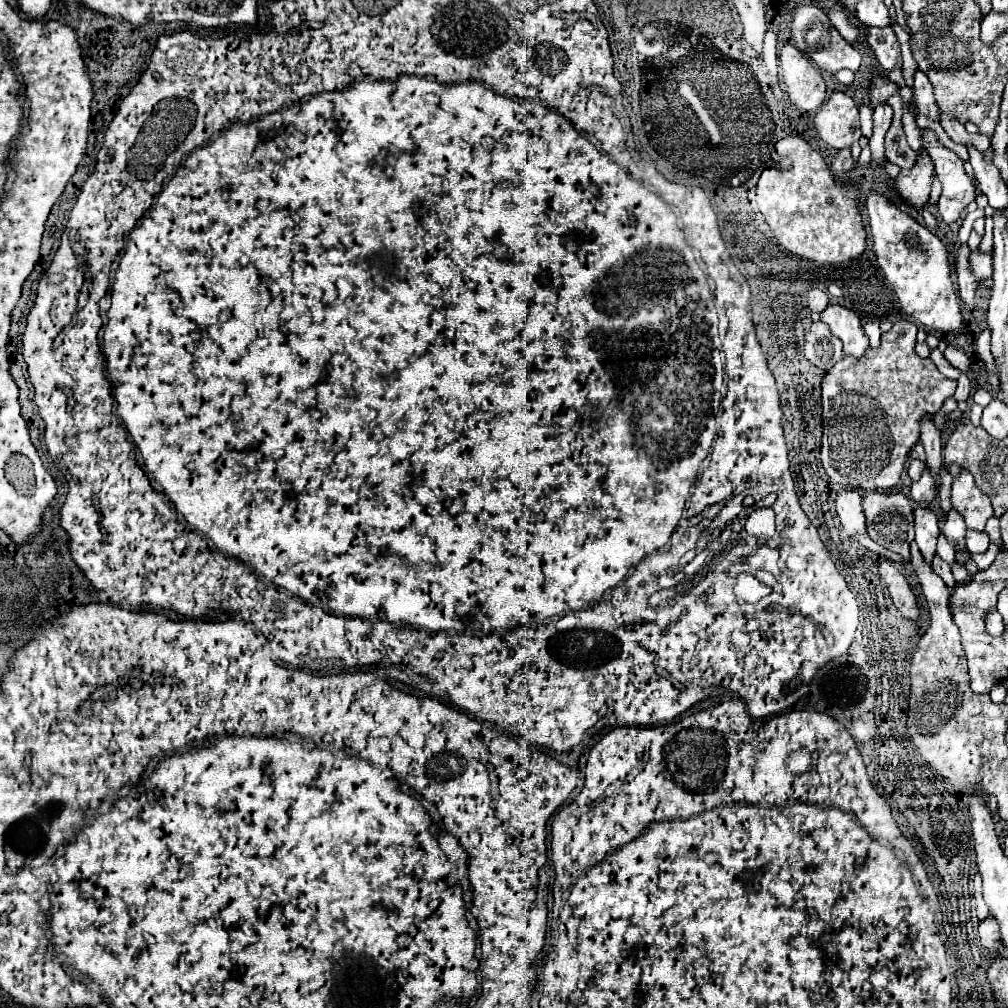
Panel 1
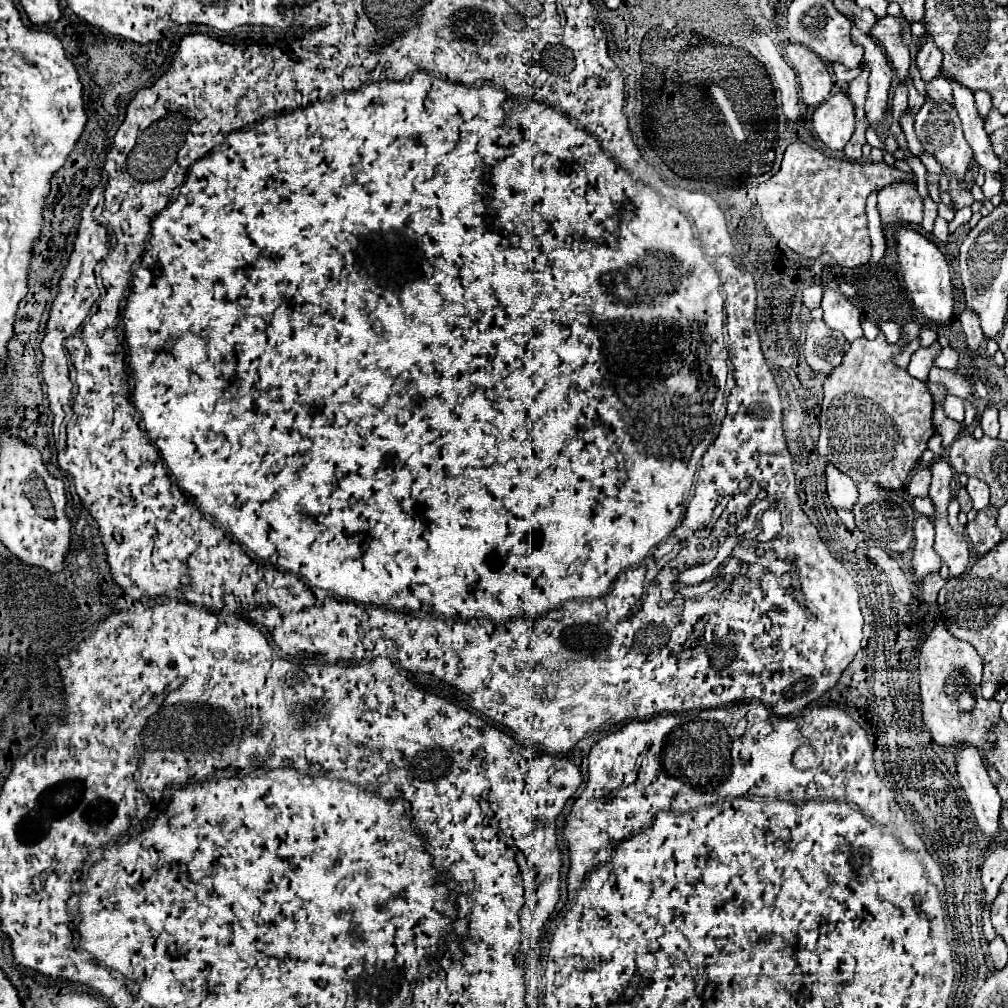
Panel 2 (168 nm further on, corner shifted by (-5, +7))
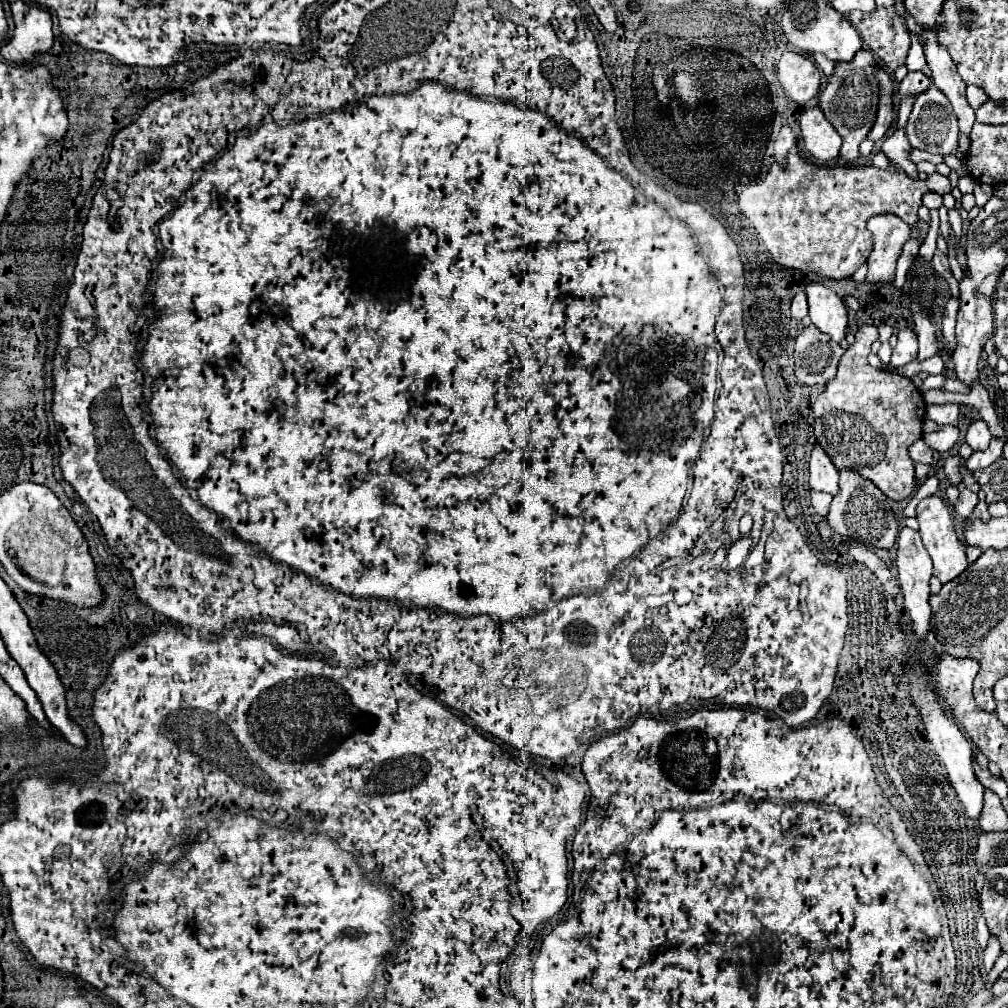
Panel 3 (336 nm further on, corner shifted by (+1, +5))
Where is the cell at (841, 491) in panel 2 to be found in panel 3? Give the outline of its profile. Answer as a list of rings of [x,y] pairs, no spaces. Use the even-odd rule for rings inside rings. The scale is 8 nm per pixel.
[[[815,444],[809,458],[809,486],[813,490],[829,493],[832,496],[837,494],[837,480],[839,474],[831,462],[831,458],[825,454],[825,450]]]

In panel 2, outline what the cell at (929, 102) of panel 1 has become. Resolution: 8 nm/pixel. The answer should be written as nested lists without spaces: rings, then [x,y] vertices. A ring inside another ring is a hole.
[[[929,40],[919,54],[915,56],[915,64],[919,68],[919,74],[923,78],[923,82],[929,82],[933,78],[939,76],[939,66],[941,66],[941,52],[939,48]]]

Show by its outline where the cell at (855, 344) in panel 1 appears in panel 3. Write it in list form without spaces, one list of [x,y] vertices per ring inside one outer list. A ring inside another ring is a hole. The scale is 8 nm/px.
[[[809,282],[805,286],[805,294],[813,324],[823,334],[829,334],[831,340],[841,342],[845,338],[847,328],[847,310],[843,300],[833,290],[829,290],[819,282]]]

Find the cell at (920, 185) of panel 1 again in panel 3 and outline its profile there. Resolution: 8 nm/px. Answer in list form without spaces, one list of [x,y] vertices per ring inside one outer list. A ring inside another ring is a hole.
[[[891,214],[873,216],[867,222],[867,228],[875,236],[875,244],[869,256],[871,260],[867,260],[869,270],[865,282],[869,284],[893,282],[897,258],[901,254],[903,244],[909,240],[911,230],[899,216],[891,216]]]

